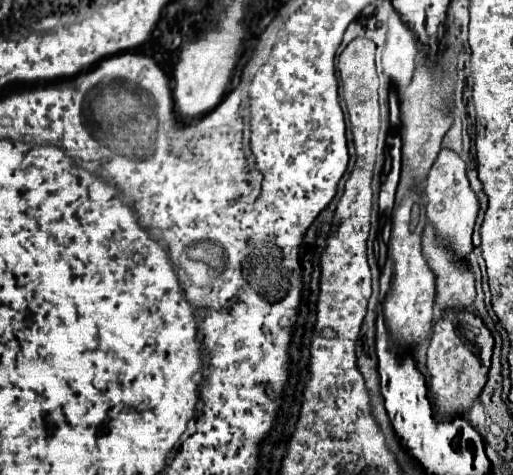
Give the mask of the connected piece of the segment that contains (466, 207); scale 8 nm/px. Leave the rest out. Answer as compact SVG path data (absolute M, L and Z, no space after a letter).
M441 148L437 160L433 162L427 180L425 180L425 200L427 200L427 218L435 226L439 238L449 246L457 256L467 258L473 250L471 234L479 212L479 200L467 180L467 164L451 148Z

